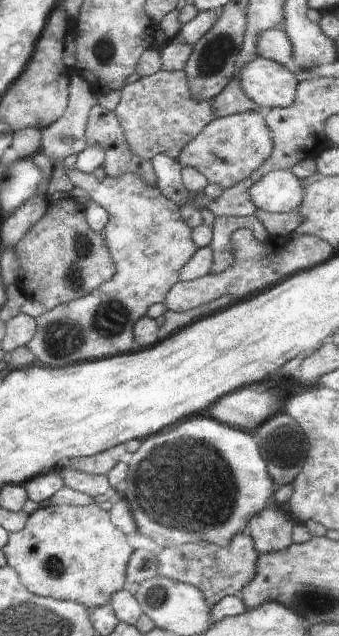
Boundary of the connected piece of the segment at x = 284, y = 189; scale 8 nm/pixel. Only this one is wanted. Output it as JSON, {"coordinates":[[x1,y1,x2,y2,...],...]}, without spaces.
{"coordinates":[[290,171,266,174,250,190,257,209,272,213,290,213,298,210,304,198,303,182]]}

